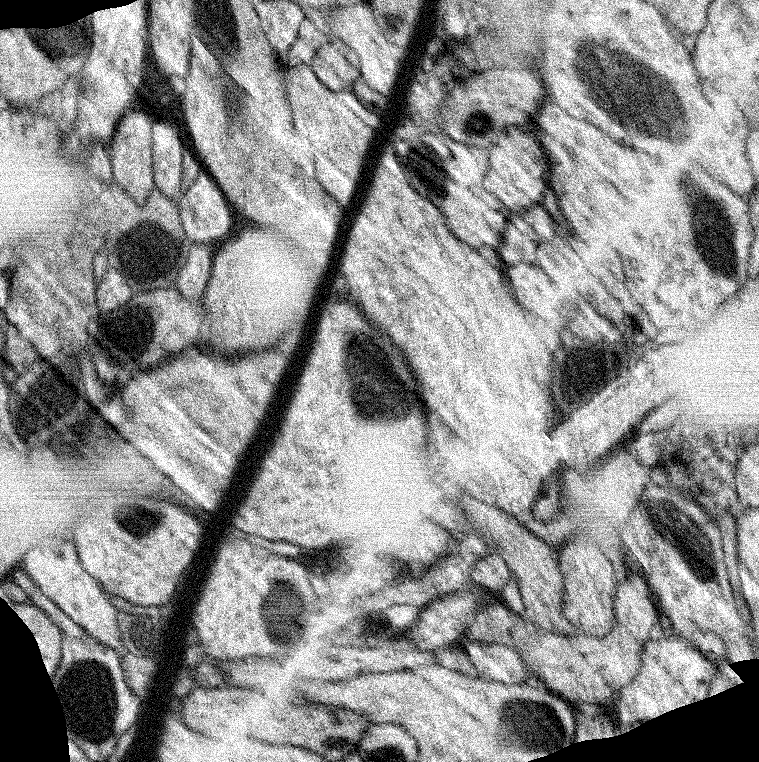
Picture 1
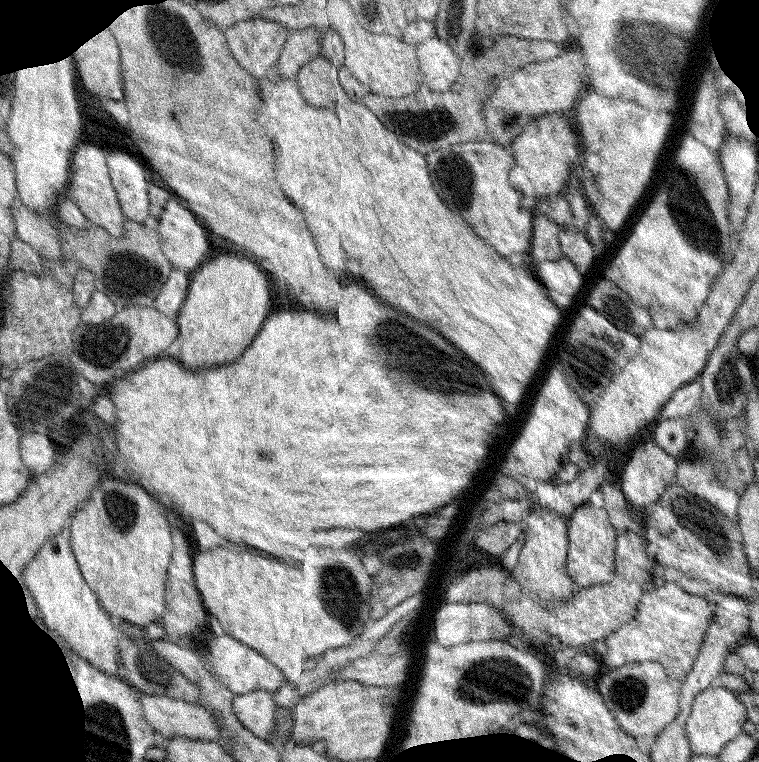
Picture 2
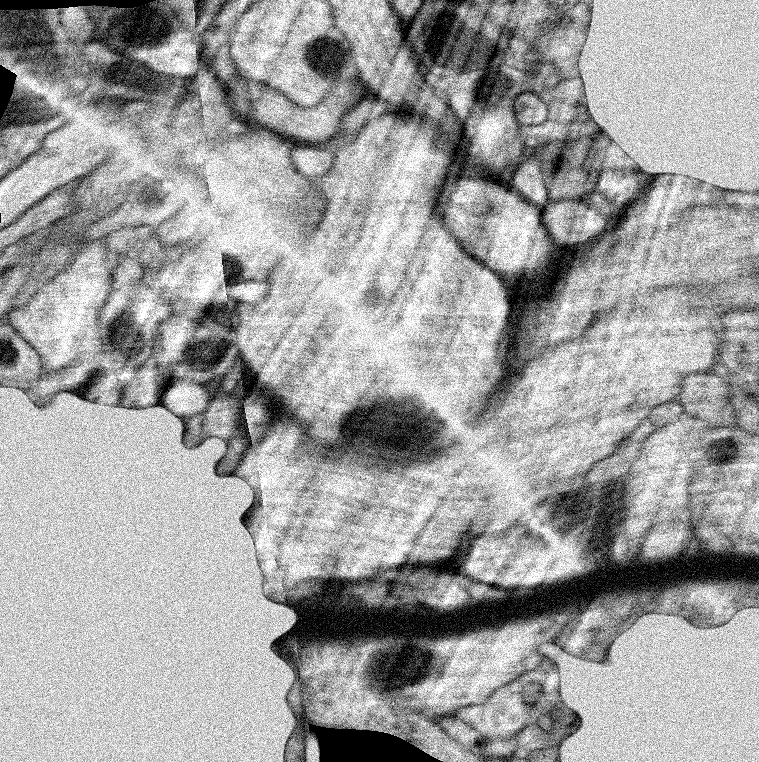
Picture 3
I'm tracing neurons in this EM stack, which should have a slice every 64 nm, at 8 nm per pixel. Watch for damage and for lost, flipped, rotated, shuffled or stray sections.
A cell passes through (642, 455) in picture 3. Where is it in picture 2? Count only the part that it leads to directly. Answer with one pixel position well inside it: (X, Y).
(386, 65)

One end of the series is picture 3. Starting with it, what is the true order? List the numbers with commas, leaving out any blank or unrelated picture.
3, 2, 1

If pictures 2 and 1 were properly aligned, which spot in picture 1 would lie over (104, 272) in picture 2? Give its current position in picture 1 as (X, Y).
(125, 246)

